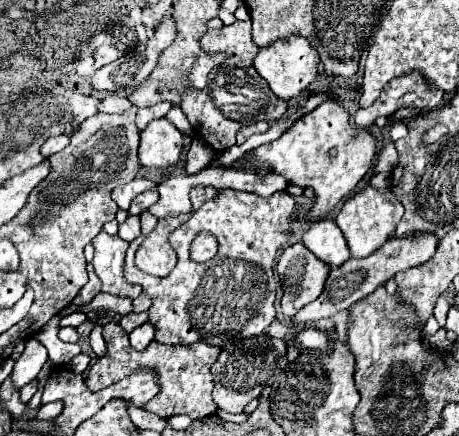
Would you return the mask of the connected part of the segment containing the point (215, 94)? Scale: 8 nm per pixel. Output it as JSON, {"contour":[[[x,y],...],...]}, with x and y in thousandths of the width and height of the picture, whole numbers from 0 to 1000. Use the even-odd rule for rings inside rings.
{"contour":[[[514,46],[501,60],[484,60],[475,69],[453,69],[440,87],[440,110],[449,119],[492,119],[497,133],[458,165],[453,197],[440,211],[405,211],[397,229],[397,257],[410,266],[418,294],[440,312],[440,321],[471,349],[484,349],[514,326],[514,307],[527,289],[545,289],[566,275],[610,275],[627,239],[606,229],[584,202],[580,183],[553,161],[553,128],[562,124],[562,106],[553,106],[545,87],[549,50]]]}

